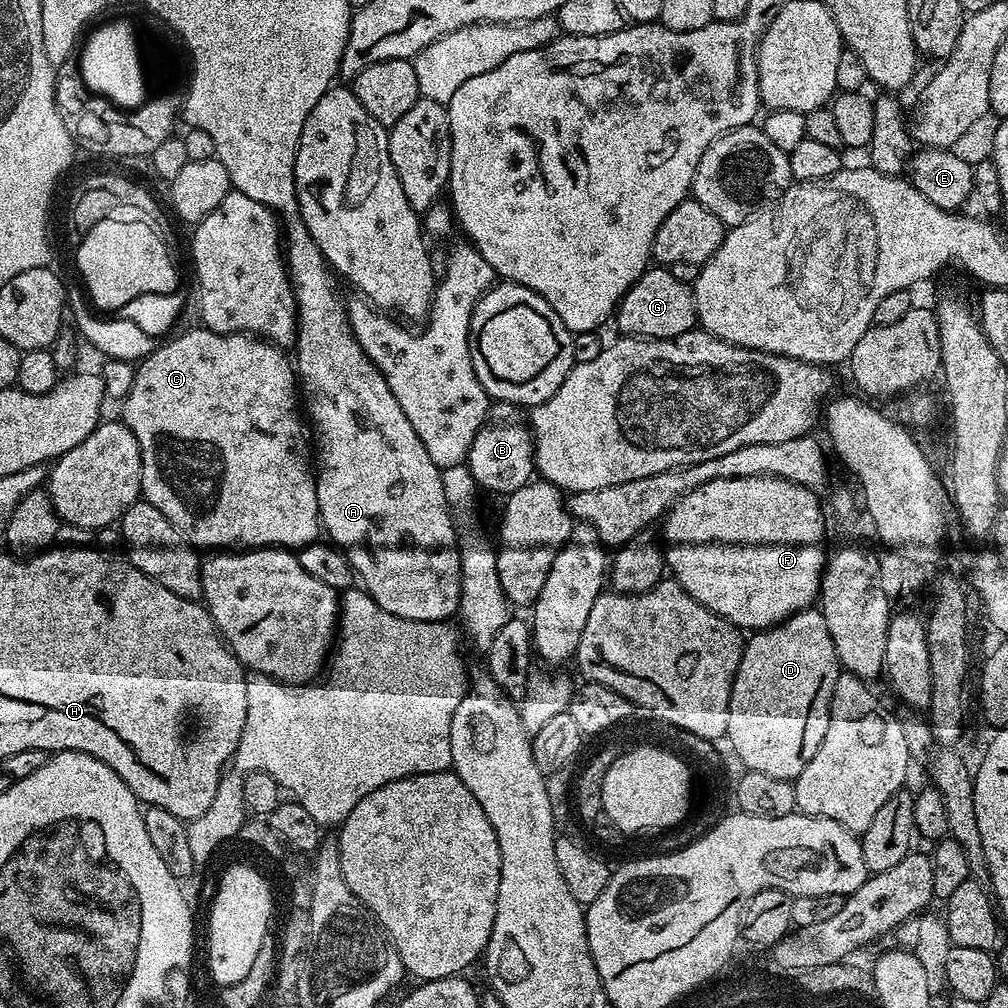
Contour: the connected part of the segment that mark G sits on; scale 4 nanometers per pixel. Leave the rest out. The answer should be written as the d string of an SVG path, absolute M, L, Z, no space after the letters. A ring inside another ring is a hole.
M649 267L620 299L620 305L614 313L614 324L617 324L624 331L621 333L628 338L665 340L683 332L691 332L698 324L693 289L678 282L678 278L674 278L674 274L667 267Z

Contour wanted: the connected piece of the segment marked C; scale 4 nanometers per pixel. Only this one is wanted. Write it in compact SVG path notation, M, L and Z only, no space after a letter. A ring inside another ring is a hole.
M196 326L193 332L182 333L181 336L174 337L169 344L161 343L150 355L139 361L134 386L130 386L130 394L122 402L122 408L124 408L122 422L127 428L132 429L134 438L138 438L142 458L140 490L143 499L147 500L150 506L158 506L158 510L166 514L166 518L175 526L178 534L182 534L182 538L197 550L205 550L204 548L212 548L208 550L251 550L253 548L299 550L306 544L317 543L319 536L316 535L321 535L314 448L310 443L301 409L298 407L298 376L294 371L293 361L289 357L287 360L284 352L283 347L251 334L232 332L227 336L211 332L203 326Z

